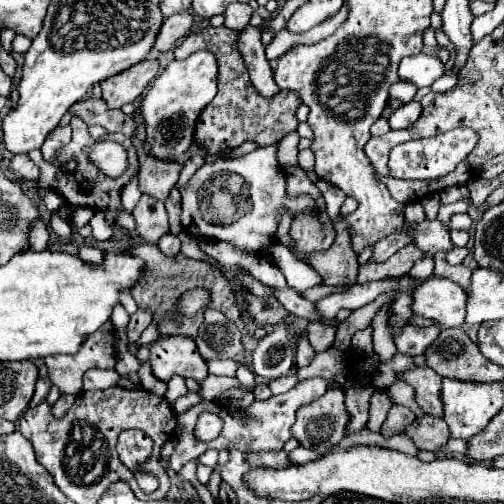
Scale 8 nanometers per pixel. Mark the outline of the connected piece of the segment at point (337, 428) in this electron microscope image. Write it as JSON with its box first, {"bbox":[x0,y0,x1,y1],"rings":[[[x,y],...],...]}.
{"bbox":[292,388,350,454],"rings":[[[330,388],[322,398],[298,408],[292,436],[306,448],[326,454],[330,446],[338,444],[350,422],[344,406],[344,388]]]}

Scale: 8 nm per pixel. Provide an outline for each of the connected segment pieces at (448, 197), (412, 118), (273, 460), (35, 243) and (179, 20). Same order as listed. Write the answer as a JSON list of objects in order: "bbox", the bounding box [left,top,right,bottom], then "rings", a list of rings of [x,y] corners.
[{"bbox":[440,186,470,204],"rings":[[[450,186],[450,188],[446,188],[446,190],[440,192],[442,204],[458,202],[458,200],[462,200],[462,198],[468,198],[468,196],[470,196],[470,192],[468,192],[466,186]]]},{"bbox":[390,102,420,130],"rings":[[[408,102],[408,104],[402,104],[398,110],[394,110],[390,114],[390,128],[392,130],[400,130],[400,128],[408,128],[410,124],[414,124],[420,116],[420,102]]]},{"bbox":[248,450,292,468],"rings":[[[280,450],[280,452],[252,452],[252,454],[248,454],[248,462],[256,464],[256,466],[264,464],[264,467],[268,468],[282,468],[282,466],[286,468],[292,464],[288,458],[288,452],[284,452],[284,450]]]},{"bbox":[30,220,48,250],"rings":[[[42,220],[30,222],[30,250],[44,250],[48,242],[48,230]]]},{"bbox":[154,12,192,52],"rings":[[[180,12],[180,14],[168,16],[162,22],[160,30],[158,30],[158,36],[156,36],[156,42],[154,42],[154,50],[168,52],[170,46],[174,46],[180,38],[184,38],[186,32],[190,32],[190,28],[192,28],[192,14]]]}]

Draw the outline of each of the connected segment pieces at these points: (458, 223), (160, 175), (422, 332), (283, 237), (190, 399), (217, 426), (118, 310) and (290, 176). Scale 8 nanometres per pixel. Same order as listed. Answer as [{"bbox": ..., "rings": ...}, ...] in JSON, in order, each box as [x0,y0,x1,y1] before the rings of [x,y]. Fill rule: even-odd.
[{"bbox":[450,214,472,232],"rings":[[[456,214],[456,216],[452,216],[450,226],[456,228],[456,230],[466,230],[468,232],[470,226],[472,226],[472,218],[468,214]]]},{"bbox":[138,150,182,202],"rings":[[[140,150],[138,160],[140,160],[140,174],[138,174],[140,192],[164,202],[170,196],[174,184],[178,182],[182,164],[150,158],[148,154],[144,154],[144,150]]]},{"bbox":[394,324,440,356],"rings":[[[438,324],[428,328],[406,326],[400,334],[394,336],[394,342],[398,346],[398,352],[418,356],[418,354],[424,354],[424,350],[430,346],[430,342],[434,342],[434,338],[438,338],[438,334],[440,334]]]},{"bbox":[276,214,292,246],"rings":[[[284,214],[282,220],[280,220],[280,224],[278,224],[276,236],[278,236],[278,240],[280,240],[284,246],[290,246],[290,242],[292,242],[292,238],[290,238],[290,222],[292,222],[292,216],[290,216],[290,214]]]},{"bbox":[172,396,204,416],"rings":[[[182,396],[182,398],[178,398],[178,402],[172,404],[172,410],[176,412],[176,416],[180,416],[180,414],[184,414],[188,408],[192,408],[192,406],[200,404],[200,402],[204,402],[202,396]]]},{"bbox":[196,412,222,442],"rings":[[[204,412],[200,418],[198,418],[198,426],[196,426],[196,438],[208,442],[208,440],[214,440],[222,430],[222,420],[216,416],[216,414],[210,414],[210,412]]]},{"bbox":[112,304,130,328],"rings":[[[116,304],[116,306],[114,306],[114,312],[112,312],[112,322],[114,322],[114,326],[116,326],[116,328],[124,328],[124,326],[128,326],[128,320],[130,320],[130,316],[128,316],[128,312],[124,310],[124,306],[122,306],[122,304]]]},{"bbox":[286,166,322,200],"rings":[[[290,166],[286,170],[286,194],[290,198],[296,198],[300,194],[310,196],[312,200],[322,198],[322,192],[316,188],[316,184],[310,180],[310,176],[306,174],[306,170],[302,170],[300,166]]]}]

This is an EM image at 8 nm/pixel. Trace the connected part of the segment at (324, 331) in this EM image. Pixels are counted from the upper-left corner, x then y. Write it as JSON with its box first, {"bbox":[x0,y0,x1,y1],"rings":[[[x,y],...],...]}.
{"bbox":[307,322,337,353],"rings":[[[311,322],[307,329],[308,340],[316,353],[327,350],[334,343],[337,330],[334,326],[324,326],[320,322]]]}

